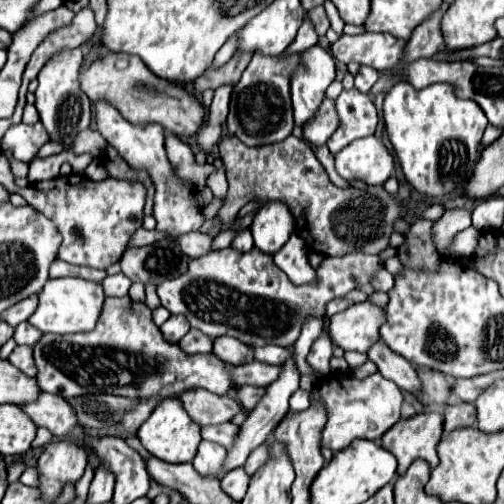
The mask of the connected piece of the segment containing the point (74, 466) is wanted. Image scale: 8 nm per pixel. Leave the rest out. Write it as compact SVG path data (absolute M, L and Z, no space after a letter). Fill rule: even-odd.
M55 440L45 446L37 462L41 474L41 494L47 502L55 502L61 488L69 482L77 482L87 466L87 450L69 440Z

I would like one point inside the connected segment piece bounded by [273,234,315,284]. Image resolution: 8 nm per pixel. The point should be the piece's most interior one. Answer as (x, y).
(292, 258)

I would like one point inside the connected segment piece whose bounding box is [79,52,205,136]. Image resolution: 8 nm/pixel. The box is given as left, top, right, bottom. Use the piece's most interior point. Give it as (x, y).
(123, 80)

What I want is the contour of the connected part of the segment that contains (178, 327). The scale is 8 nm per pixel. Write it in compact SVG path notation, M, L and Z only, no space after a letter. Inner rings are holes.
M171 316L163 326L161 326L161 332L165 336L165 340L169 342L179 342L181 336L185 336L189 332L189 322L185 316Z

